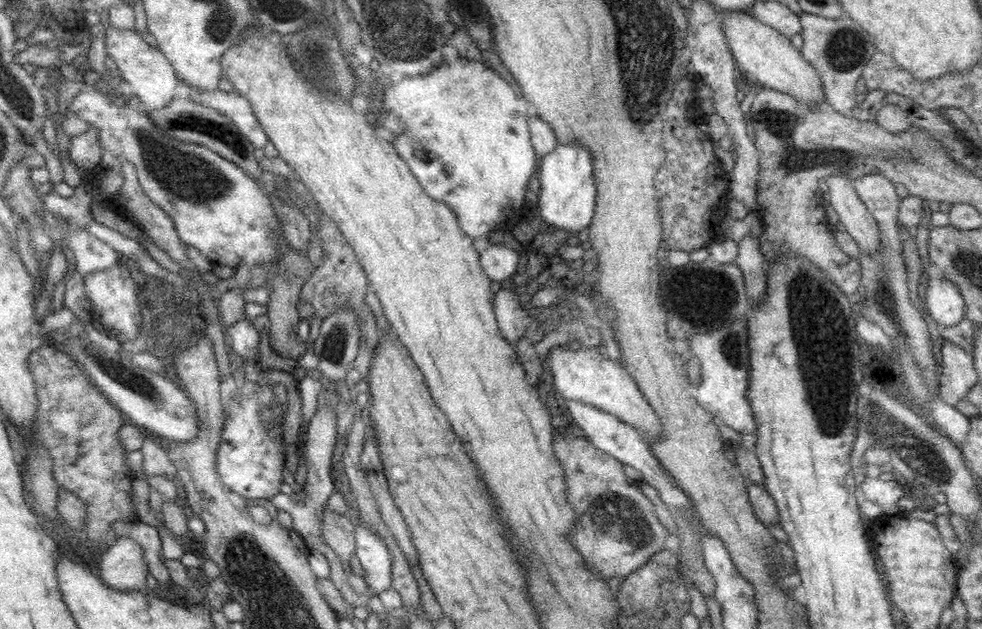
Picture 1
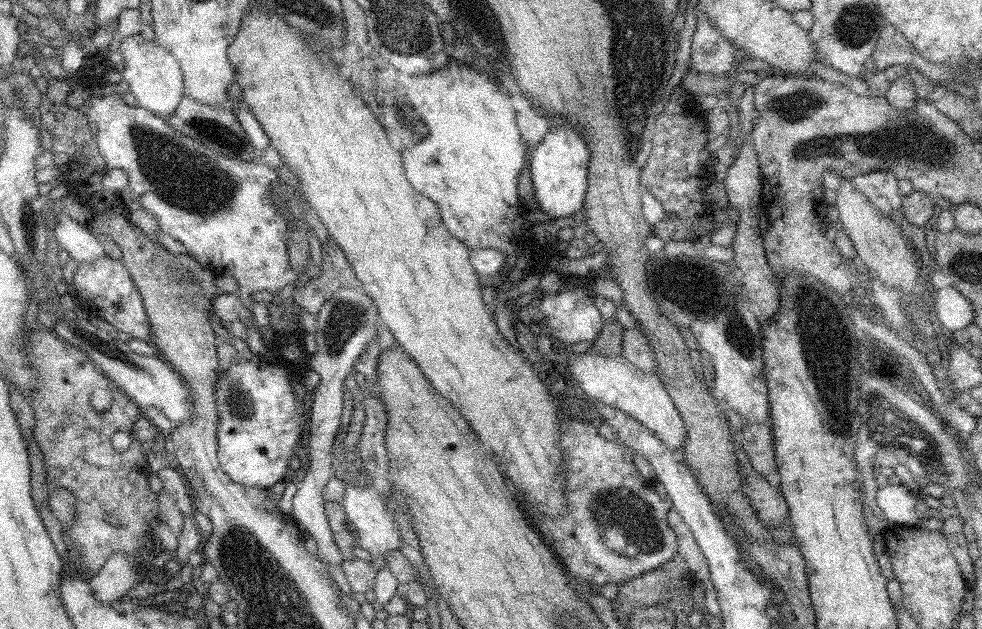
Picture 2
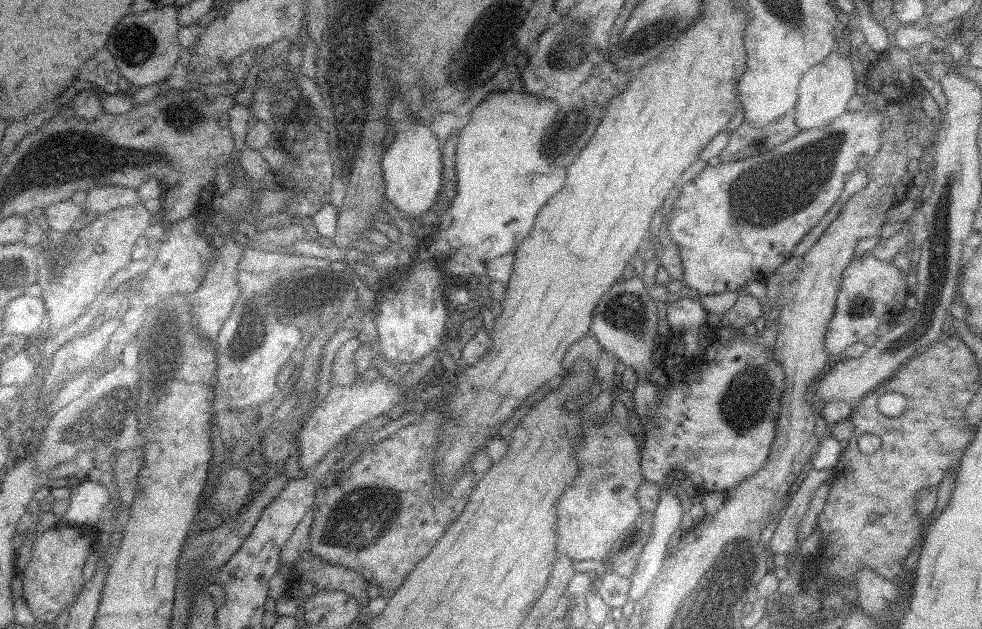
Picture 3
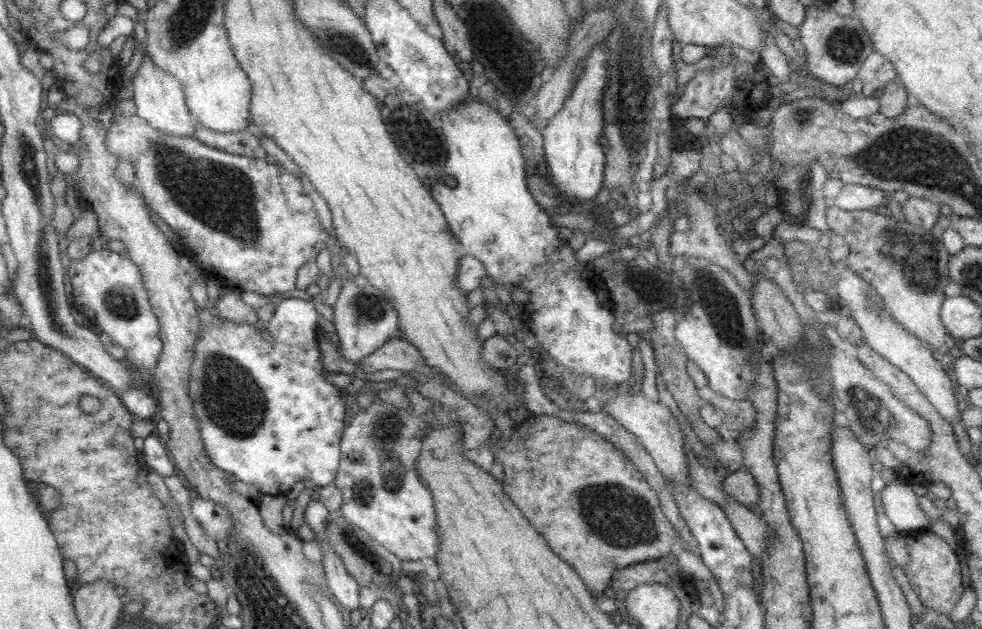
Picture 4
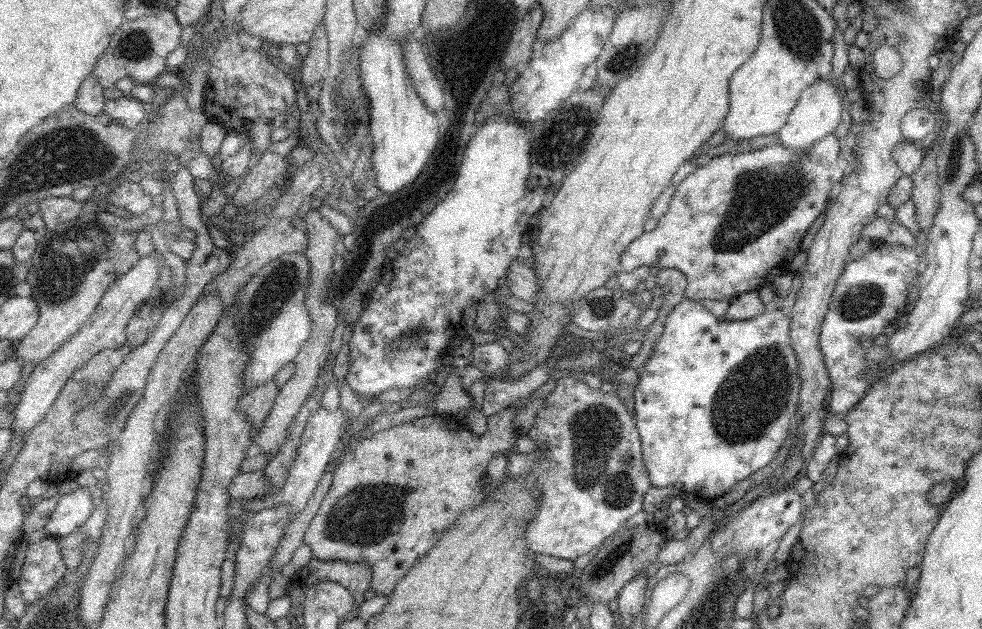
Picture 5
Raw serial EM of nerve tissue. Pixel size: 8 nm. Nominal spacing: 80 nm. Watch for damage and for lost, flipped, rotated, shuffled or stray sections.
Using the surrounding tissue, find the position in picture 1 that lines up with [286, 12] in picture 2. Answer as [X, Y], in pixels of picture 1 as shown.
[283, 19]

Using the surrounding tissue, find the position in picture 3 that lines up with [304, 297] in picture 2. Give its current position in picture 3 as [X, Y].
[673, 294]

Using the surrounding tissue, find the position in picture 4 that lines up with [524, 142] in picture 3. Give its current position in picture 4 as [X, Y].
[457, 142]

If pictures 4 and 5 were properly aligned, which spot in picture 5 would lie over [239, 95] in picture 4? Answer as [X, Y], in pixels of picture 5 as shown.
[742, 95]

